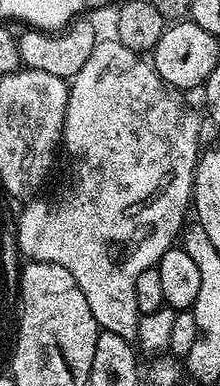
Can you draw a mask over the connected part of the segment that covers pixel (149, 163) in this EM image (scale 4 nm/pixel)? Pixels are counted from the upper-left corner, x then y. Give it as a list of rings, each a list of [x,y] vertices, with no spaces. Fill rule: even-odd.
[[[108,36],[108,38],[102,37],[96,44],[95,48],[91,52],[87,64],[83,64],[83,68],[79,68],[79,72],[76,76],[69,82],[69,99],[67,100],[67,108],[65,109],[65,123],[61,129],[61,136],[63,139],[63,150],[73,157],[73,179],[69,182],[69,187],[62,192],[61,198],[53,198],[50,202],[33,202],[25,211],[21,214],[21,219],[17,222],[17,246],[26,255],[26,259],[35,262],[54,262],[59,264],[63,268],[67,268],[67,272],[71,272],[71,276],[75,276],[75,284],[79,284],[79,288],[83,292],[83,296],[87,300],[87,308],[91,308],[91,312],[95,316],[98,327],[101,330],[106,330],[107,332],[115,332],[115,336],[123,336],[130,340],[136,339],[137,337],[137,305],[135,304],[135,279],[139,276],[139,272],[143,272],[147,268],[156,266],[158,260],[163,256],[163,252],[167,252],[173,245],[173,237],[180,235],[183,230],[183,223],[186,221],[185,209],[188,211],[191,206],[191,195],[193,193],[193,172],[197,168],[197,159],[199,157],[199,145],[197,146],[197,137],[201,134],[201,118],[196,114],[195,111],[189,107],[189,102],[184,98],[182,91],[176,86],[168,86],[166,82],[157,75],[157,71],[153,69],[152,65],[140,53],[131,51],[129,48],[125,48],[123,44],[117,41],[113,36]]]

